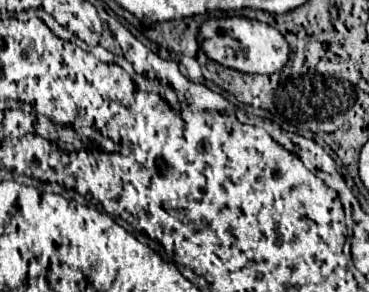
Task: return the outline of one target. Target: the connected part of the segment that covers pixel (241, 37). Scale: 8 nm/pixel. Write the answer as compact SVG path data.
M238 16L208 20L200 28L198 42L210 60L214 60L222 66L228 66L232 70L246 72L246 74L280 72L290 58L290 46L276 28L262 24L258 20L248 20L248 18L238 18Z

